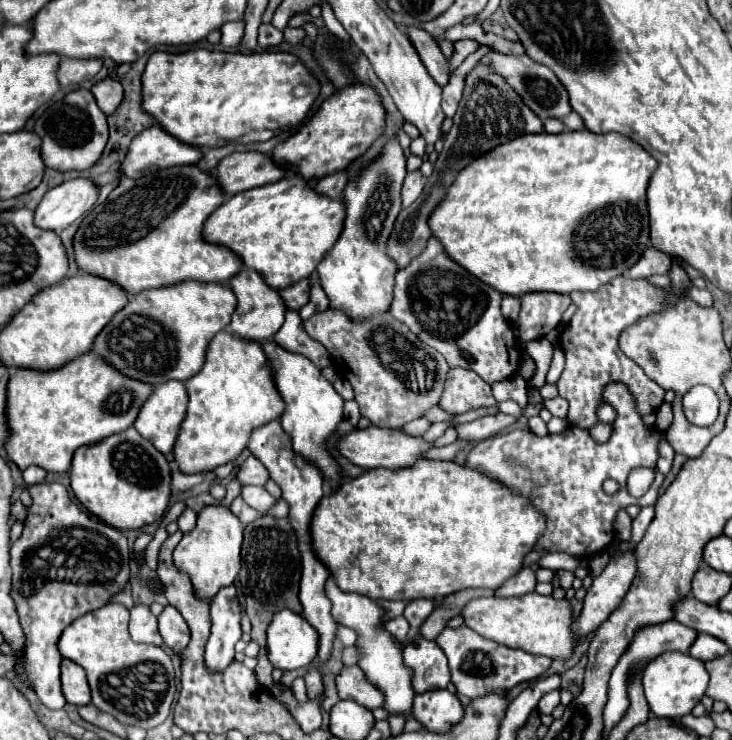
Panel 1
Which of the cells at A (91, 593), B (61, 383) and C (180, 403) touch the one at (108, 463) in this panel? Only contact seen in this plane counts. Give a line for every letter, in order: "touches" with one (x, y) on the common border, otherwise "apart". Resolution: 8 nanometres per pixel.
A: touches (94, 515)
B: touches (95, 443)
C: touches (150, 441)

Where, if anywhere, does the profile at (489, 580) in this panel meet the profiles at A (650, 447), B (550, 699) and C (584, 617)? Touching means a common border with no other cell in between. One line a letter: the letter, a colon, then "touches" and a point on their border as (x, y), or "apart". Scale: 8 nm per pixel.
A: touches (516, 494)
B: apart
C: apart

